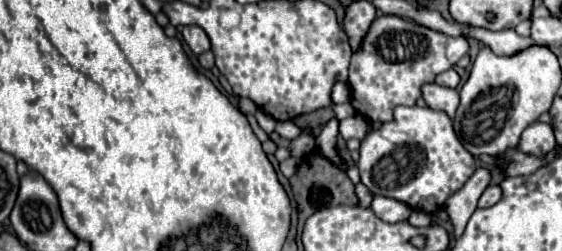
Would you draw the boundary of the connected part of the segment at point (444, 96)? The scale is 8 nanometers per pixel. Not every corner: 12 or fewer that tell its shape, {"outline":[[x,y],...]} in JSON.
{"outline":[[436,83],[422,87],[422,97],[434,111],[450,119],[458,109],[458,91]]}

